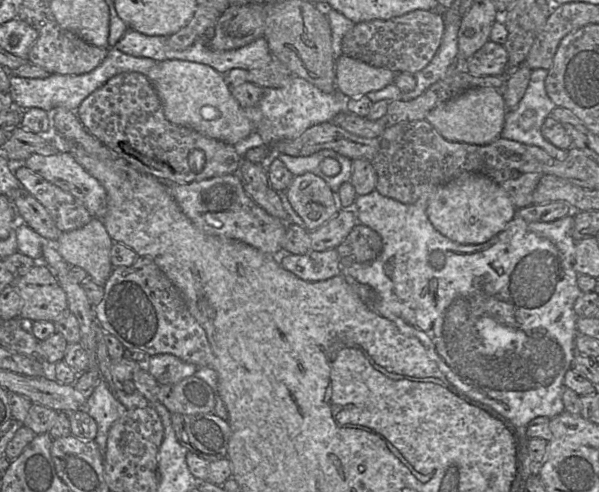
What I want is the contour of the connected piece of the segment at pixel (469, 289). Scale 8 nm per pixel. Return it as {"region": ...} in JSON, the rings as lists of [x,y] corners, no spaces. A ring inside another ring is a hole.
{"region":[[[376,190],[372,191],[371,193],[364,195],[364,196],[358,196],[355,201],[355,208],[354,211],[357,215],[359,224],[362,224],[364,226],[367,226],[371,228],[372,230],[376,231],[383,242],[383,249],[381,254],[373,261],[369,263],[364,263],[362,265],[352,265],[350,268],[347,268],[343,270],[344,275],[346,275],[349,279],[354,279],[358,283],[365,284],[370,286],[377,294],[376,297],[376,306],[374,305],[374,312],[378,315],[392,321],[399,331],[403,334],[414,336],[418,338],[418,340],[425,346],[427,353],[429,357],[436,362],[437,366],[441,370],[441,372],[444,374],[446,379],[464,396],[468,398],[472,403],[480,403],[487,405],[491,407],[496,413],[498,413],[503,419],[505,419],[515,430],[517,435],[520,437],[520,439],[523,440],[523,455],[524,455],[524,446],[526,446],[528,437],[526,435],[526,430],[529,422],[533,420],[536,417],[549,417],[550,419],[556,415],[561,414],[565,408],[564,403],[562,399],[563,394],[563,388],[564,388],[564,375],[565,373],[572,368],[572,360],[575,356],[576,348],[575,348],[575,338],[577,335],[577,318],[578,316],[574,312],[574,303],[576,299],[582,294],[581,290],[578,287],[577,284],[577,277],[578,273],[575,271],[573,267],[573,255],[575,251],[575,243],[576,241],[572,237],[572,228],[573,228],[573,222],[574,218],[573,215],[569,214],[563,218],[557,219],[552,222],[530,222],[526,221],[523,218],[519,216],[514,216],[513,219],[507,224],[507,226],[496,236],[491,238],[489,241],[482,243],[482,244],[474,244],[474,245],[466,245],[466,244],[458,244],[444,235],[442,235],[440,232],[438,232],[435,227],[432,225],[430,220],[428,219],[428,216],[426,214],[425,208],[423,206],[413,205],[413,204],[405,204],[402,202],[399,202],[395,199],[383,196]]]}

